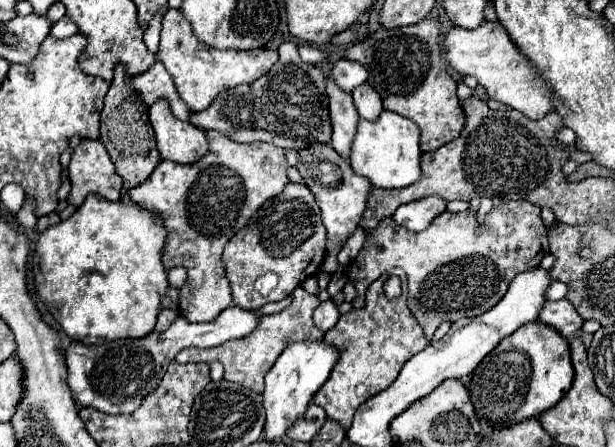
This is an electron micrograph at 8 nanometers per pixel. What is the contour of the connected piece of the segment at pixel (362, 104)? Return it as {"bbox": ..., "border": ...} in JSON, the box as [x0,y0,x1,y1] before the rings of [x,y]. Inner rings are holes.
{"bbox":[352,84,382,122],"border":[[[368,84],[358,86],[352,90],[352,96],[354,96],[354,106],[356,106],[360,118],[374,122],[380,116],[382,100],[380,100],[380,94],[372,86],[368,86]]]}

